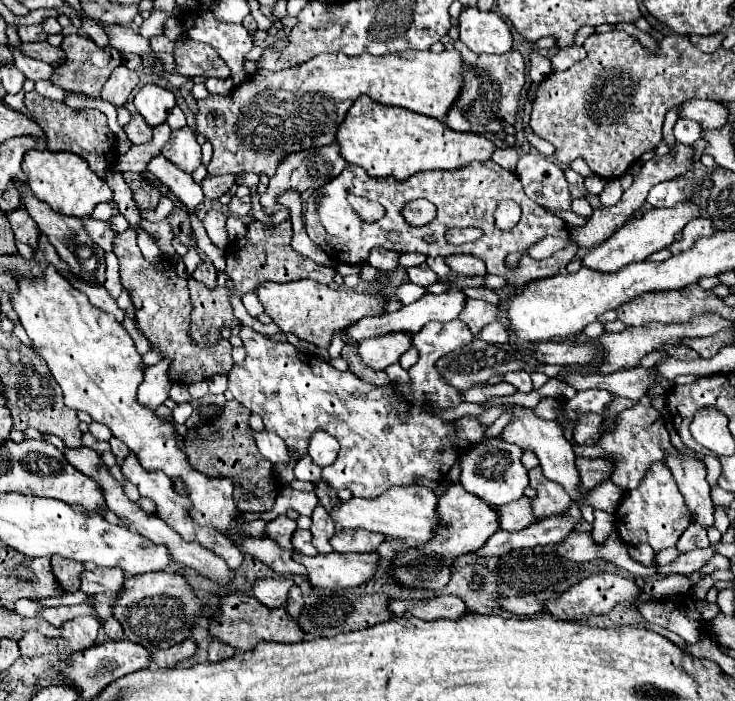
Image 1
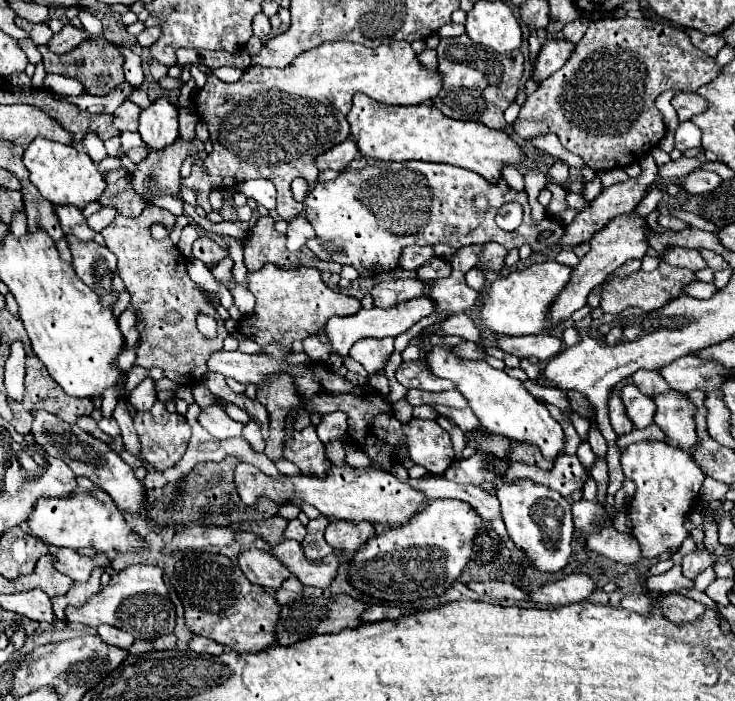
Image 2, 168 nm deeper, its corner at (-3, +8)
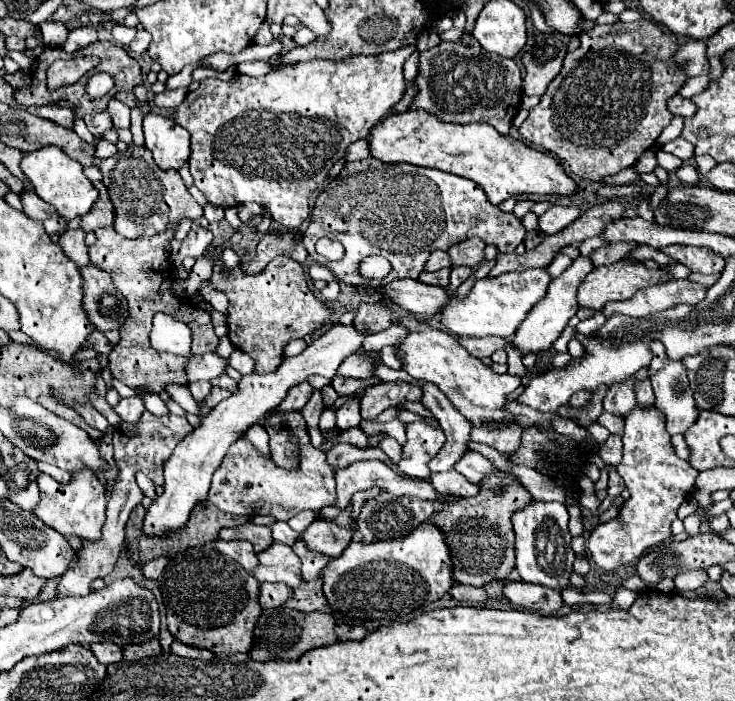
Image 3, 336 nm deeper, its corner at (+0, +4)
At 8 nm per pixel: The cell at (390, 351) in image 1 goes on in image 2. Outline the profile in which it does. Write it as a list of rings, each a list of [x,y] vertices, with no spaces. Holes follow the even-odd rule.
[[[393,337],[385,339],[361,339],[351,347],[349,357],[365,367],[367,373],[377,373],[385,367],[393,353]]]

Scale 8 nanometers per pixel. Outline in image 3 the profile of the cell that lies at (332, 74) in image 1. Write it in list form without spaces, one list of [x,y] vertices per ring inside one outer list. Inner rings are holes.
[[[414,45],[380,55],[344,57],[344,59],[312,59],[304,63],[276,69],[264,77],[240,75],[236,81],[204,79],[196,91],[190,91],[176,109],[176,123],[192,137],[190,173],[194,185],[202,191],[210,205],[234,207],[248,201],[266,205],[272,219],[284,229],[298,229],[310,217],[308,199],[326,179],[330,167],[344,157],[346,147],[368,137],[370,129],[382,121],[386,113],[404,97],[406,79],[402,65],[412,55]]]

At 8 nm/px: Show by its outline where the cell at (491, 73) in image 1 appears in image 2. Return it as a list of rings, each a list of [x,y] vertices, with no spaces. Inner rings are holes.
[[[467,35],[441,37],[435,51],[439,59],[437,71],[443,75],[443,87],[441,93],[433,97],[433,105],[451,119],[481,121],[491,129],[503,129],[507,125],[503,113],[515,101],[523,75],[521,51],[517,49],[497,55],[495,51],[473,43]]]

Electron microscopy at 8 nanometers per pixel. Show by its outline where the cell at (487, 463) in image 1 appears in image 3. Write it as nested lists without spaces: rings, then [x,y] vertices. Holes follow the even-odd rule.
[[[532,501],[524,509],[512,513],[512,527],[516,535],[516,569],[522,581],[544,585],[548,589],[564,589],[574,563],[566,505],[558,501]]]

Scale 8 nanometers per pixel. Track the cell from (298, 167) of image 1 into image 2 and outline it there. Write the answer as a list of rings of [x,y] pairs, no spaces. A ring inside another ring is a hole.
[[[347,137],[341,145],[335,145],[327,153],[319,155],[317,157],[317,167],[319,167],[319,171],[323,171],[323,169],[337,169],[337,171],[341,171],[359,155],[361,153],[357,149],[357,143],[351,137]]]

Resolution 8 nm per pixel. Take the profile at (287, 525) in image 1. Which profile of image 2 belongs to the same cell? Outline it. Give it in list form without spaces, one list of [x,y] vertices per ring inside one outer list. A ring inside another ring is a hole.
[[[275,515],[275,517],[269,517],[269,519],[263,519],[259,523],[243,523],[239,525],[241,531],[251,531],[255,533],[257,537],[261,537],[263,541],[267,541],[271,547],[273,545],[279,545],[283,541],[283,531],[285,531],[285,525],[287,525],[287,519]]]

